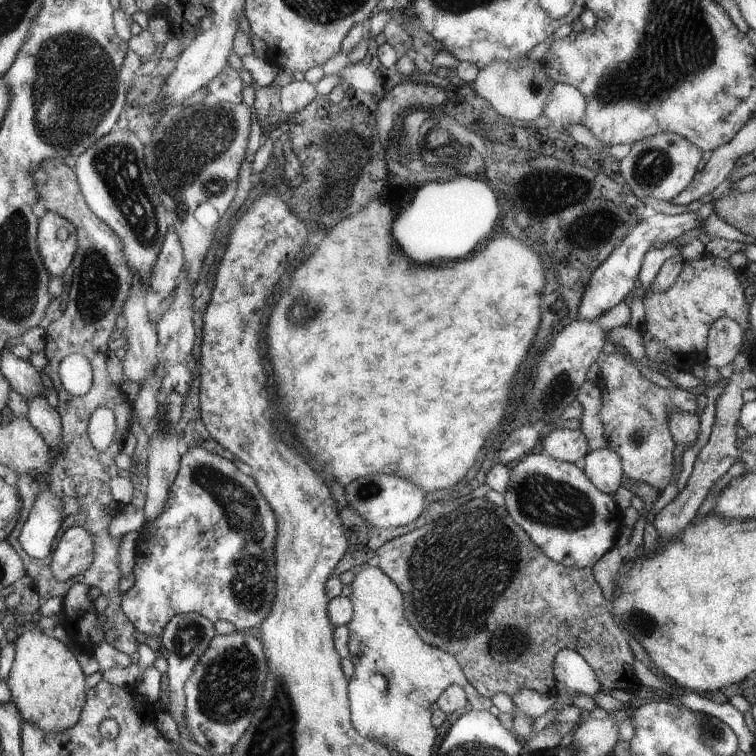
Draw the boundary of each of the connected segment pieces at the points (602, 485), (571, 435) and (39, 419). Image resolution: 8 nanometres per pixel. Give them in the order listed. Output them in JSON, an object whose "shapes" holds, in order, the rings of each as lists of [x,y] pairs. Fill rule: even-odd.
{"shapes":[[[[611,449],[591,451],[581,467],[601,492],[614,495],[622,486],[624,472],[619,457]]],[[[554,430],[542,439],[542,446],[544,447],[544,453],[556,458],[558,461],[565,461],[566,463],[580,464],[580,458],[584,458],[588,454],[588,444],[586,444],[586,438],[584,438],[581,430]]],[[[42,395],[30,397],[27,402],[28,420],[38,429],[50,448],[54,448],[61,438],[61,417]]]]}

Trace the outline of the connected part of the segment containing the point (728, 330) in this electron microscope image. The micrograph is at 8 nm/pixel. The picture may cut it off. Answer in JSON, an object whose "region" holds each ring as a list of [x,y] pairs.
{"region":[[[721,318],[713,324],[709,332],[709,344],[704,364],[722,368],[733,362],[744,346],[744,328],[734,318]]]}

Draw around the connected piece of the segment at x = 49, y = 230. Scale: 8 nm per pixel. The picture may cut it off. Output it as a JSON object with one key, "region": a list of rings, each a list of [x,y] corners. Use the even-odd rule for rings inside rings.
{"region":[[[48,212],[38,228],[41,262],[50,276],[62,277],[74,268],[77,257],[77,230],[57,213]]]}

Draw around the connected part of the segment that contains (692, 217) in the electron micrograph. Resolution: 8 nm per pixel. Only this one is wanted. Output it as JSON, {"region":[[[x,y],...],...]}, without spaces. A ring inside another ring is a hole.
{"region":[[[695,212],[681,213],[677,215],[666,215],[664,213],[652,214],[648,218],[643,218],[637,225],[624,237],[622,244],[594,270],[590,284],[586,286],[582,304],[580,304],[580,314],[578,319],[596,321],[603,312],[612,310],[614,306],[624,302],[630,292],[638,286],[639,272],[642,266],[642,258],[656,242],[670,243],[684,232],[700,228],[703,222]]]}

